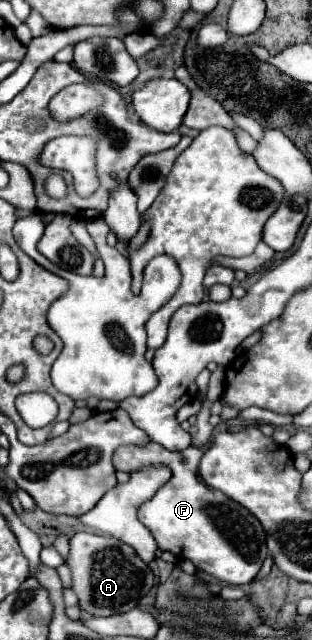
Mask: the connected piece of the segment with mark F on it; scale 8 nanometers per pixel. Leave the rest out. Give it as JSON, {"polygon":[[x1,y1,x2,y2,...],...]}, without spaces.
{"polygon":[[149,442,147,446,121,446,113,456,113,464,117,470,139,470,153,464,171,468,171,480,139,508,139,520,149,528,161,550,169,550,179,558,189,558,197,570,231,586,249,584,267,558,265,532,249,510,203,484,199,474,201,456,203,450,193,446,181,452,169,452]]}

